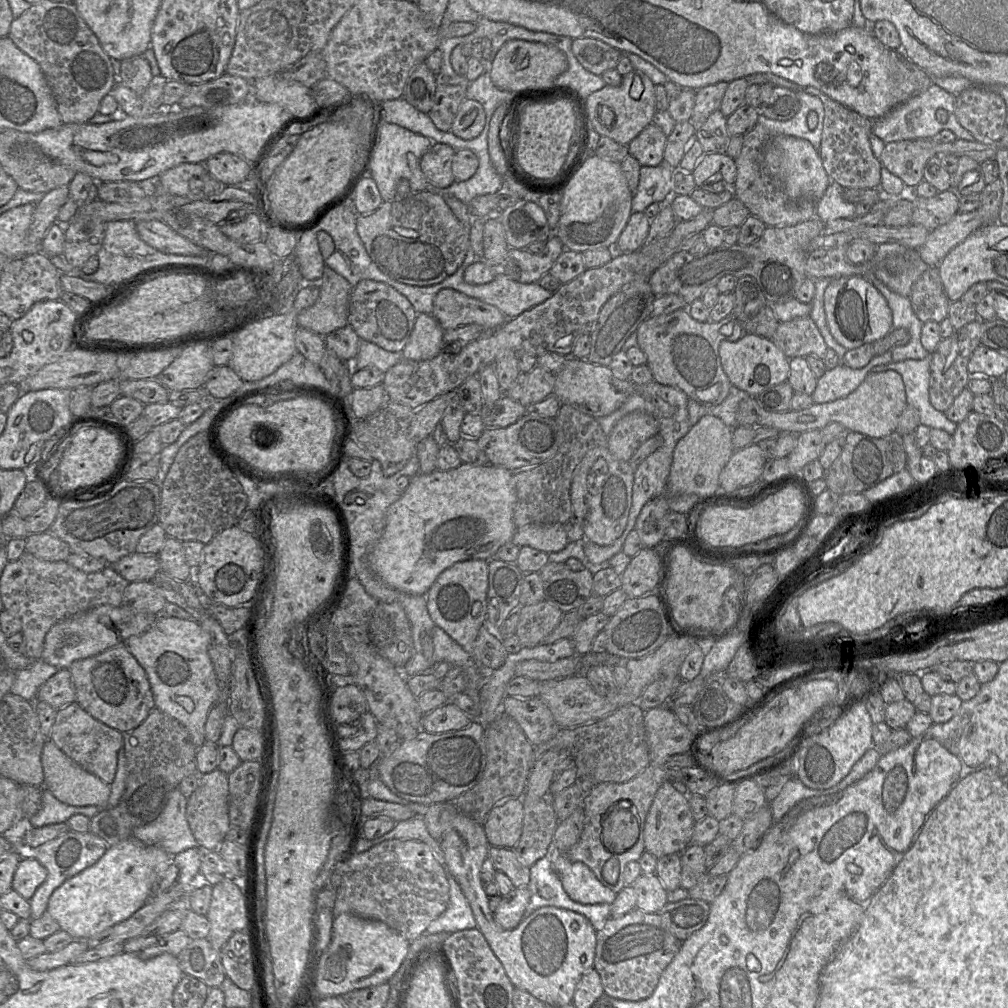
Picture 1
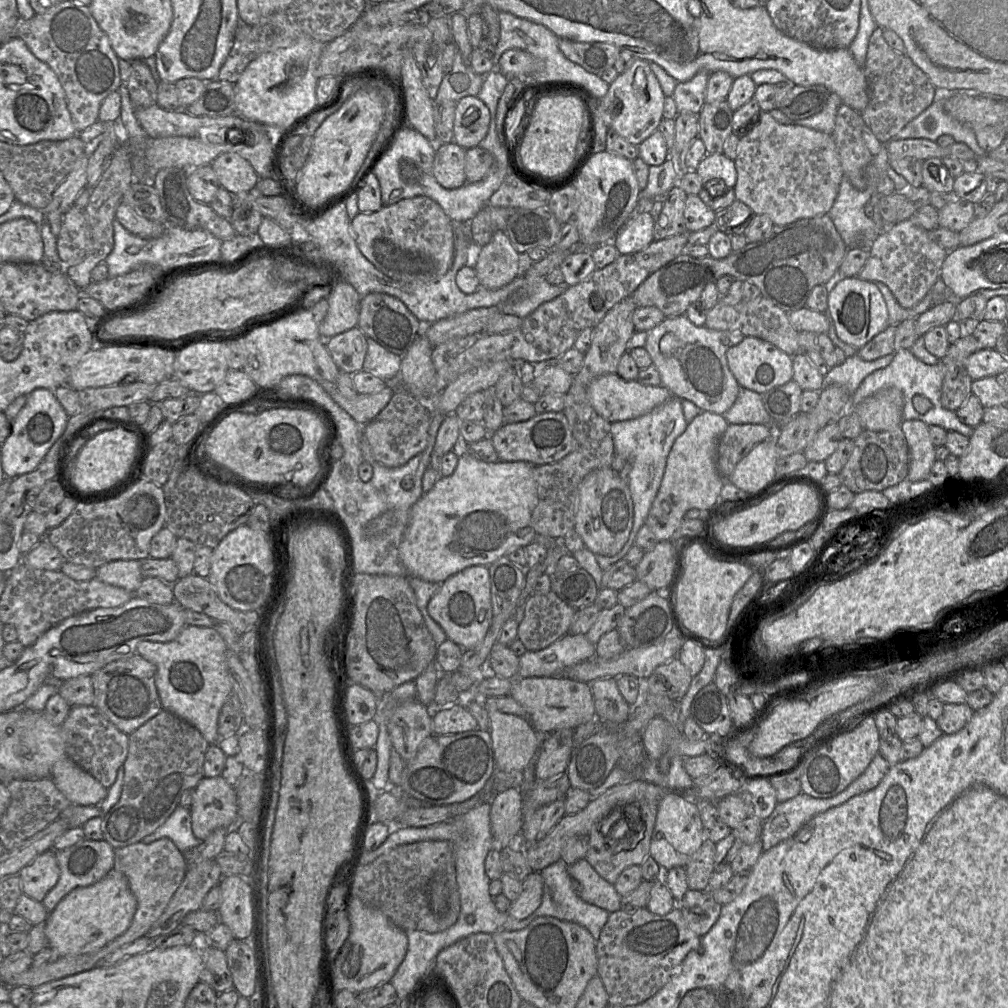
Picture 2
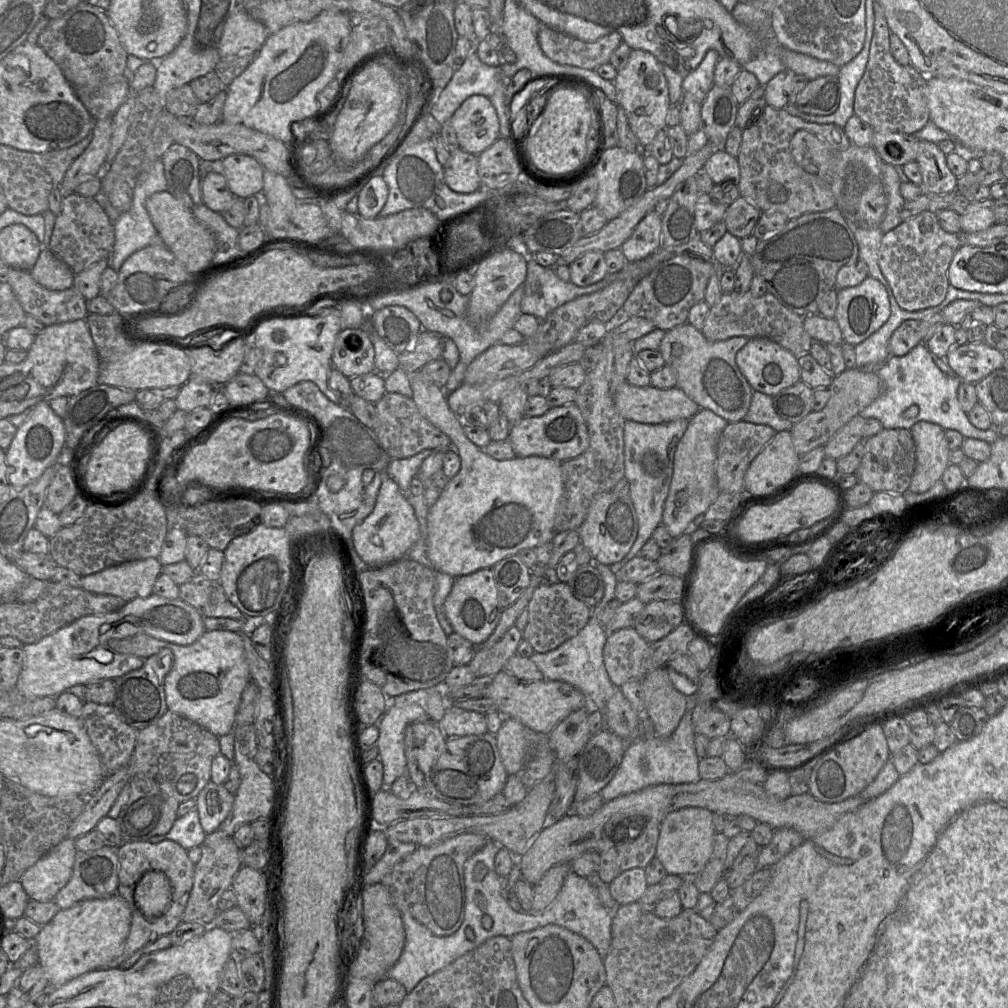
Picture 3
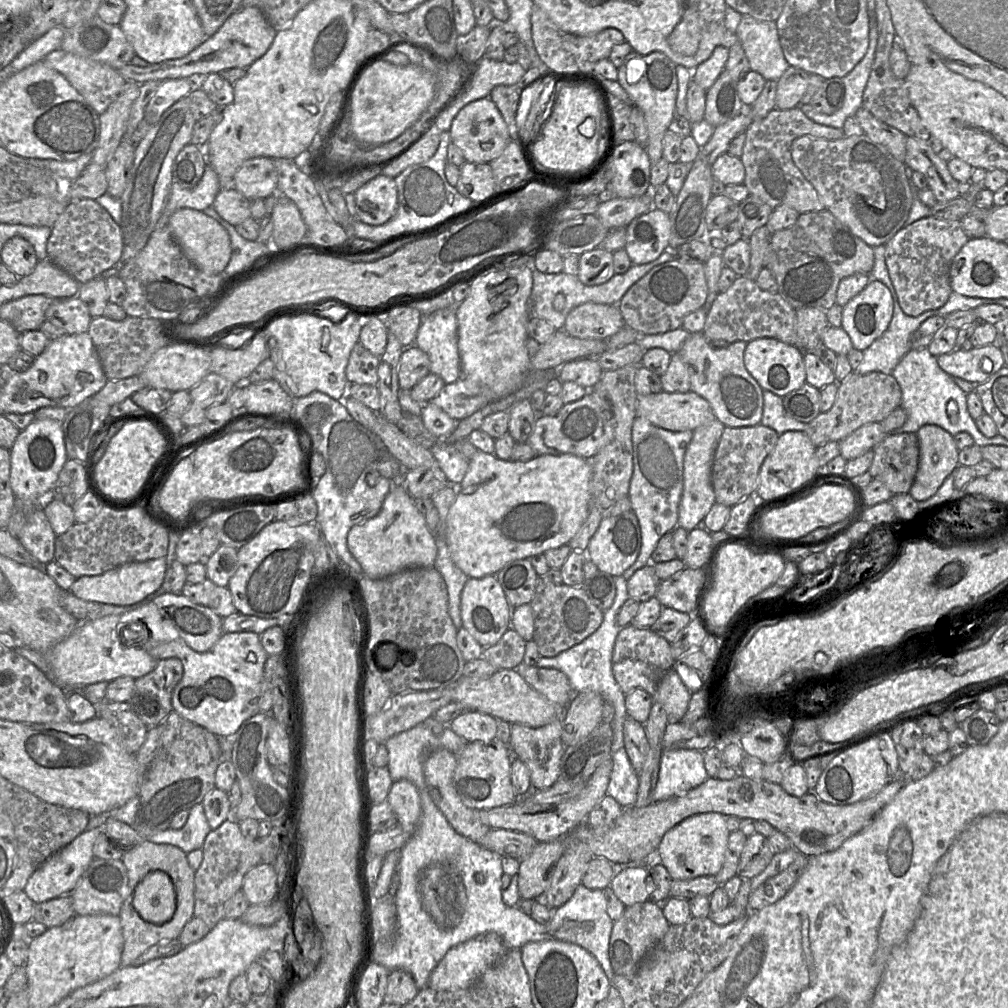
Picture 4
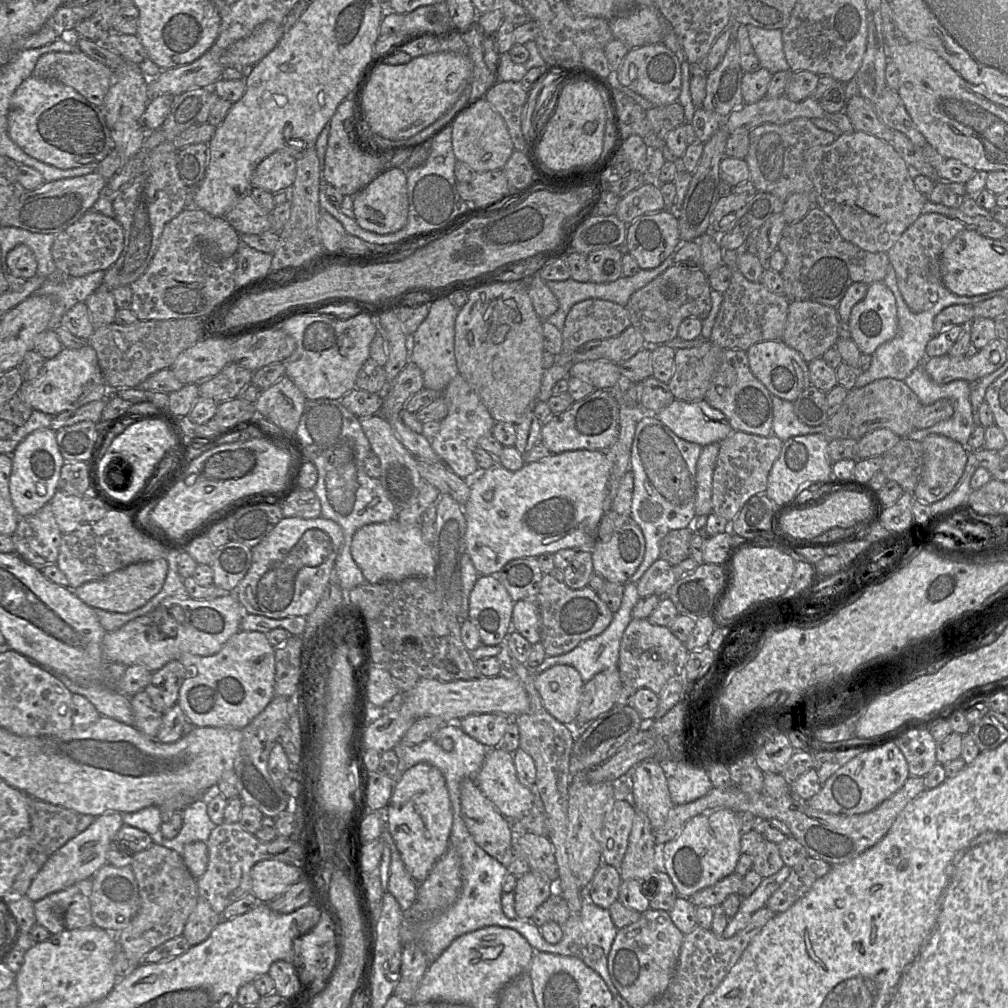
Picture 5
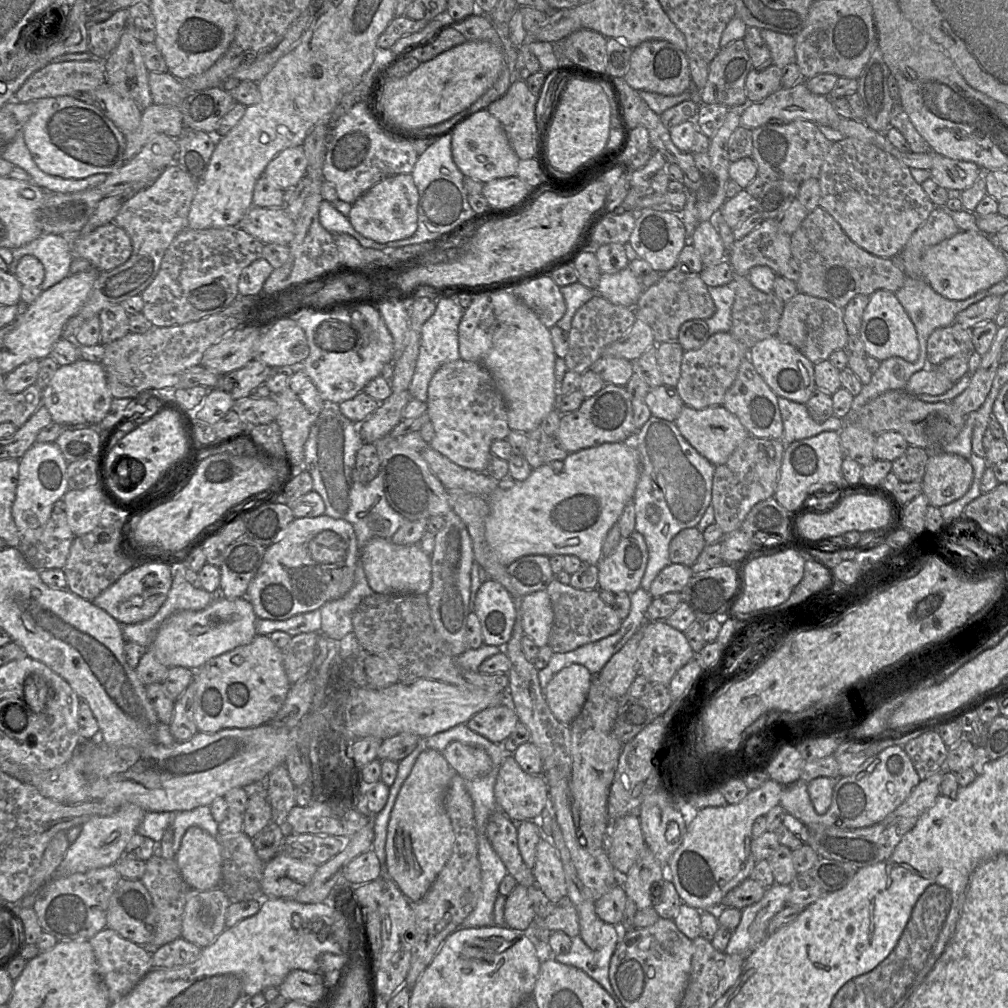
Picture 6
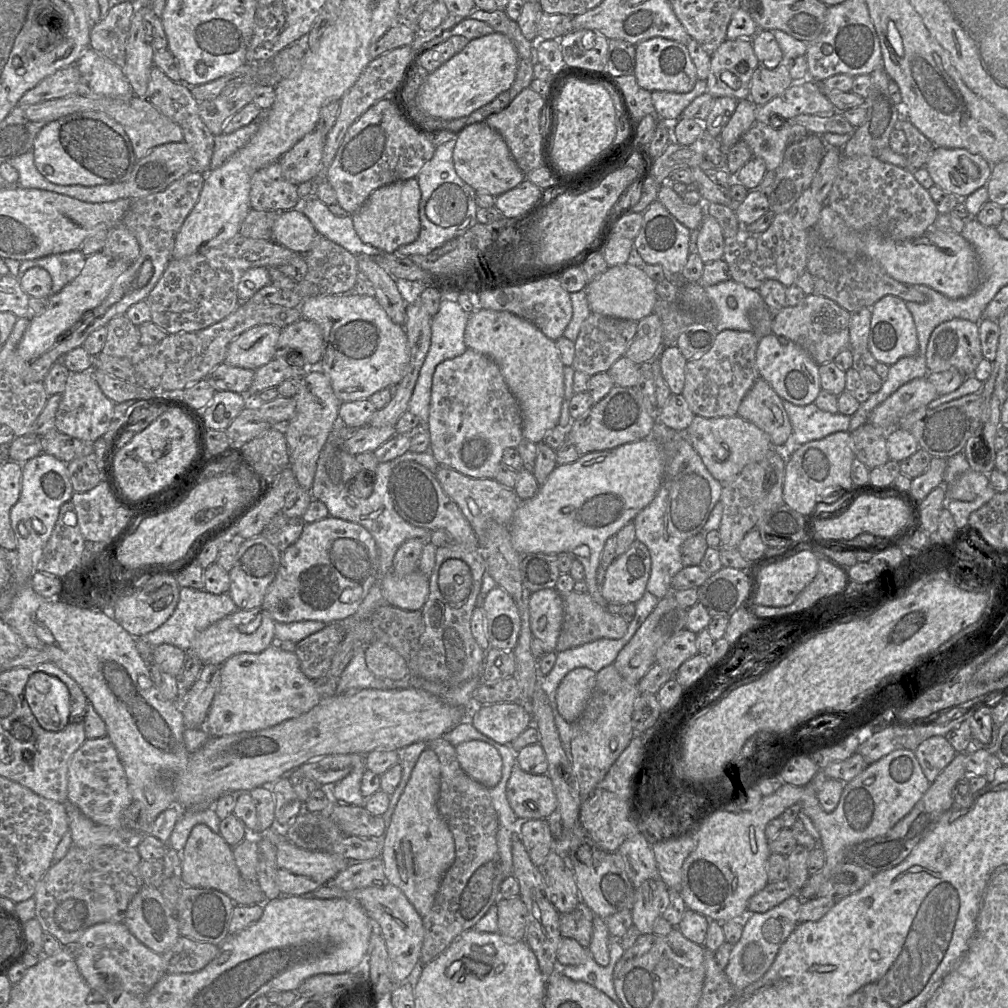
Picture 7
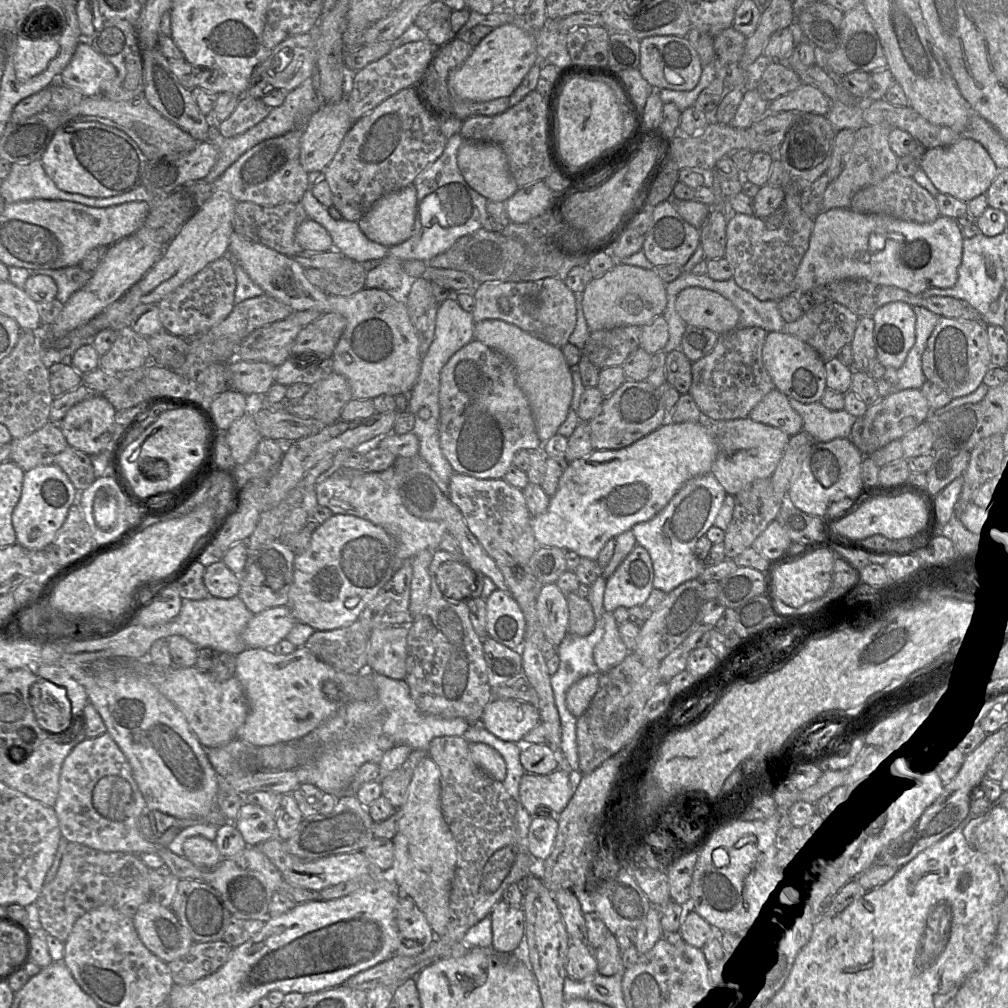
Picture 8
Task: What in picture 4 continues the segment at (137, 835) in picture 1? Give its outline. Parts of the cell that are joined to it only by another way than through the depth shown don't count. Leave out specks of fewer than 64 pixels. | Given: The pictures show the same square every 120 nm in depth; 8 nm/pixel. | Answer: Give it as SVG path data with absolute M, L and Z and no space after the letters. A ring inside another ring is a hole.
M197 804L189 810L189 817L180 829L168 828L150 838L155 844L171 844L185 853L201 849L206 836L211 832L202 804Z

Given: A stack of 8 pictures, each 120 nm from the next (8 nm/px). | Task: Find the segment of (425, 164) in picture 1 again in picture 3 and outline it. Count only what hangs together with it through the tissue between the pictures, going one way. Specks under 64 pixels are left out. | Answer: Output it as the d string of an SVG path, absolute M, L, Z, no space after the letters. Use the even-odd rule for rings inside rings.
M461 148L450 152L450 158L443 166L444 180L456 193L472 193L481 188L478 174L478 155Z

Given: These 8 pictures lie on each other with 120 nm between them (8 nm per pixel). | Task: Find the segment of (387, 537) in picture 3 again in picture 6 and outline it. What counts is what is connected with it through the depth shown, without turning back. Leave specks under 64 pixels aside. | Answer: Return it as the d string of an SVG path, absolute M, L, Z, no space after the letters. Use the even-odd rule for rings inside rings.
M372 538L360 549L359 561L370 588L383 594L426 594L432 583L431 556L419 544L400 545L391 539Z

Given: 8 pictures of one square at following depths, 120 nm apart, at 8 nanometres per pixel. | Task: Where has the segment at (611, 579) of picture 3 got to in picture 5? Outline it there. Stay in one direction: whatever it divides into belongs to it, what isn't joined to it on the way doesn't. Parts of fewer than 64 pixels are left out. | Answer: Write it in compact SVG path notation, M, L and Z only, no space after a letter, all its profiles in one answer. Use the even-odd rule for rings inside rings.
M630 581L625 583L621 606L617 612L613 613L613 619L609 626L601 634L582 641L570 652L559 656L546 656L539 666L532 669L534 674L538 675L555 665L570 665L580 673L582 680L587 683L596 674L607 670L610 667L616 667L623 633L627 625L633 619L632 609L639 599L640 596L637 592L636 583L631 583Z

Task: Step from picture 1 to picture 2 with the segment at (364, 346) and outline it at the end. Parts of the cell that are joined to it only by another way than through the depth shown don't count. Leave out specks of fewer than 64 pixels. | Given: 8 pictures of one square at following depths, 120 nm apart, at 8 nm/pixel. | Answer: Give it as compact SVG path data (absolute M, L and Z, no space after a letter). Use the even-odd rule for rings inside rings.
M367 338L367 353L363 369L374 376L387 381L400 371L402 356L387 351L371 338Z

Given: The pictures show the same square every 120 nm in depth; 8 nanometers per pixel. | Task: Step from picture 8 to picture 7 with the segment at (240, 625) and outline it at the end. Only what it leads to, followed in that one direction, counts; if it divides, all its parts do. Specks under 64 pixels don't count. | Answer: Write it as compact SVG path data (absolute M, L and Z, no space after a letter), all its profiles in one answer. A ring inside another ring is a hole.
M181 587L179 601L171 617L156 630L142 637L135 638L144 639L152 647L162 644L171 644L185 652L191 652L193 640L200 632L226 616L235 613L237 610L239 609L228 593L215 595L206 590Z

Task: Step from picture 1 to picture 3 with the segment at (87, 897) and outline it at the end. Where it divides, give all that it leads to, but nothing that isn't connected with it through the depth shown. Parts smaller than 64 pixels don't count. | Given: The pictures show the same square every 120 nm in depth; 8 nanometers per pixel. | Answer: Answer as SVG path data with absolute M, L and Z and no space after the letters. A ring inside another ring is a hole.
M117 893L105 899L84 900L68 909L61 909L41 927L34 939L38 963L49 978L49 989L89 971L105 968L123 952L130 924L131 911Z

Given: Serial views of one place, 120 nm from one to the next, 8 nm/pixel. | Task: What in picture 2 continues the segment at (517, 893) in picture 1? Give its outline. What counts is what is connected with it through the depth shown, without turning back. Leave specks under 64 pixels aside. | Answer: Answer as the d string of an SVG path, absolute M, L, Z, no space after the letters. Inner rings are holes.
M531 872L522 881L521 894L511 902L507 913L518 920L527 918L541 905L543 889L544 882L540 872Z

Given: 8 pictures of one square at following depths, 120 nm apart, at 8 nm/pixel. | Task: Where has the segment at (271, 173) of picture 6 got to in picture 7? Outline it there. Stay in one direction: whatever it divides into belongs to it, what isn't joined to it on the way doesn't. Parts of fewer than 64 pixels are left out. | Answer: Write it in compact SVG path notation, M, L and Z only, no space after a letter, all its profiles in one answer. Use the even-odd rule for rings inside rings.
M314 129L299 140L279 160L284 177L298 185L317 174L326 135Z

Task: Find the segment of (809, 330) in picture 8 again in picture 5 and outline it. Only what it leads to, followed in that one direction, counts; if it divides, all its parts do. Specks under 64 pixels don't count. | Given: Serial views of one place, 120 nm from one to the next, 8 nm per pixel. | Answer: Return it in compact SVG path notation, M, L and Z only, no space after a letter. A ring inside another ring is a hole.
M790 301L782 341L798 351L809 363L832 347L840 338L838 333L839 316L836 308L812 301Z

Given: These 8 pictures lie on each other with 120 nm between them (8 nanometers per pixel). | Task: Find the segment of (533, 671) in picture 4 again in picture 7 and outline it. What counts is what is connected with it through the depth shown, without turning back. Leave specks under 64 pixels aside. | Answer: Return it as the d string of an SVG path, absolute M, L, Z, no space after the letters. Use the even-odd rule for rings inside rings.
M585 667L571 670L560 682L556 692L557 710L569 723L576 722L591 697L596 673Z

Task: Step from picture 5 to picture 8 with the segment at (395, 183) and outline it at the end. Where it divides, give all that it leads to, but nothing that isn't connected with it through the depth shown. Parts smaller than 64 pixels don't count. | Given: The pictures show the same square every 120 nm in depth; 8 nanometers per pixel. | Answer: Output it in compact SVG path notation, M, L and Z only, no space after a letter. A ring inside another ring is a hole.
M413 183L379 198L359 220L364 235L386 247L406 241L412 234L417 190Z

